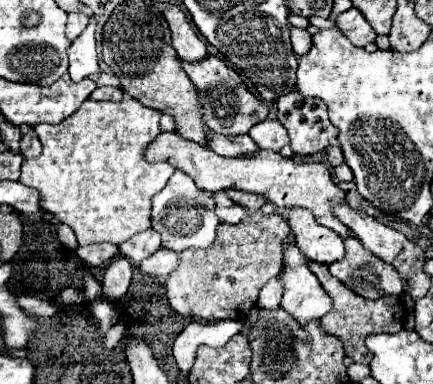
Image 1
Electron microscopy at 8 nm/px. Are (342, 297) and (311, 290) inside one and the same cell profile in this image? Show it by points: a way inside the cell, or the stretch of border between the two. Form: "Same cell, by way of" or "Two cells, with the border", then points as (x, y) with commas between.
Two cells, with the border (309, 261), (310, 270), (316, 275), (322, 288), (328, 293), (333, 302), (332, 309), (321, 319)

